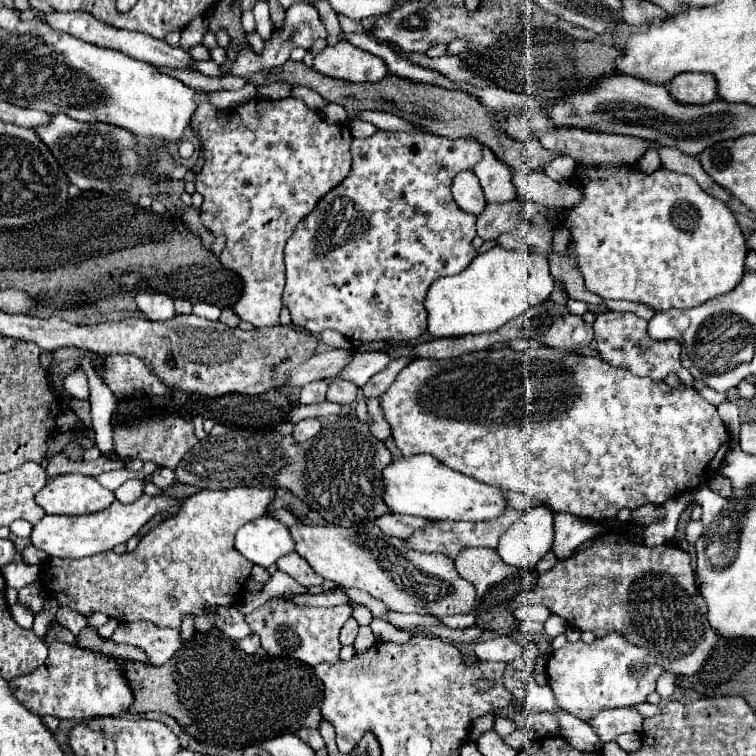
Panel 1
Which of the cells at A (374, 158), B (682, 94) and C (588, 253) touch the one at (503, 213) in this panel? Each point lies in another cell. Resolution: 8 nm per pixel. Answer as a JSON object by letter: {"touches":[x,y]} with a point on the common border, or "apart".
{"A":{"touches":[475,226]},"B":"apart","C":"apart"}

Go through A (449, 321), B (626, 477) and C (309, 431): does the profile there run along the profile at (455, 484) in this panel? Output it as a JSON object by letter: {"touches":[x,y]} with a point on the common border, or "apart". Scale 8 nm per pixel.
{"A":"apart","B":{"touches":[455,470]},"C":"apart"}

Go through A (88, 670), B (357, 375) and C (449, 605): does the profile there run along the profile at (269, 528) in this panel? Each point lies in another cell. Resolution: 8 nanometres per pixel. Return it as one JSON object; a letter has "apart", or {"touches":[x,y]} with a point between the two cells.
{"A":"apart","B":"apart","C":{"touches":[293,538]}}

